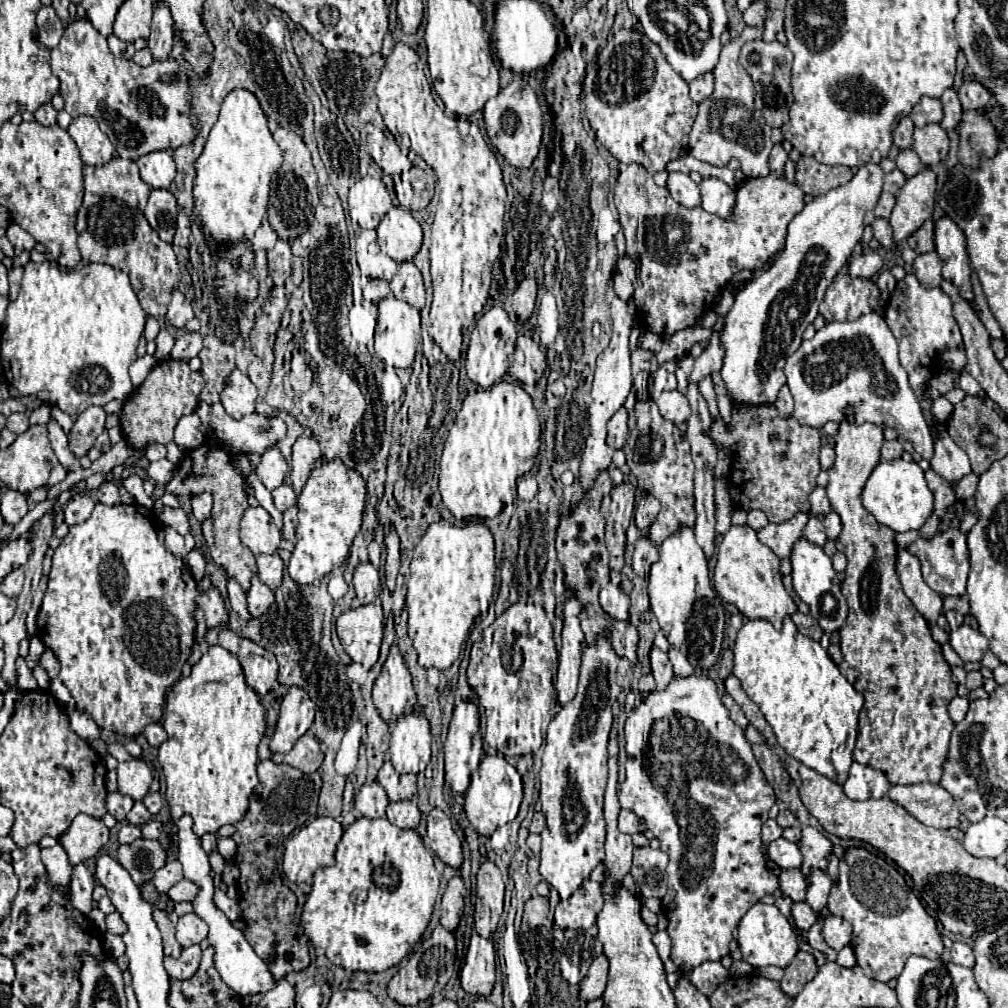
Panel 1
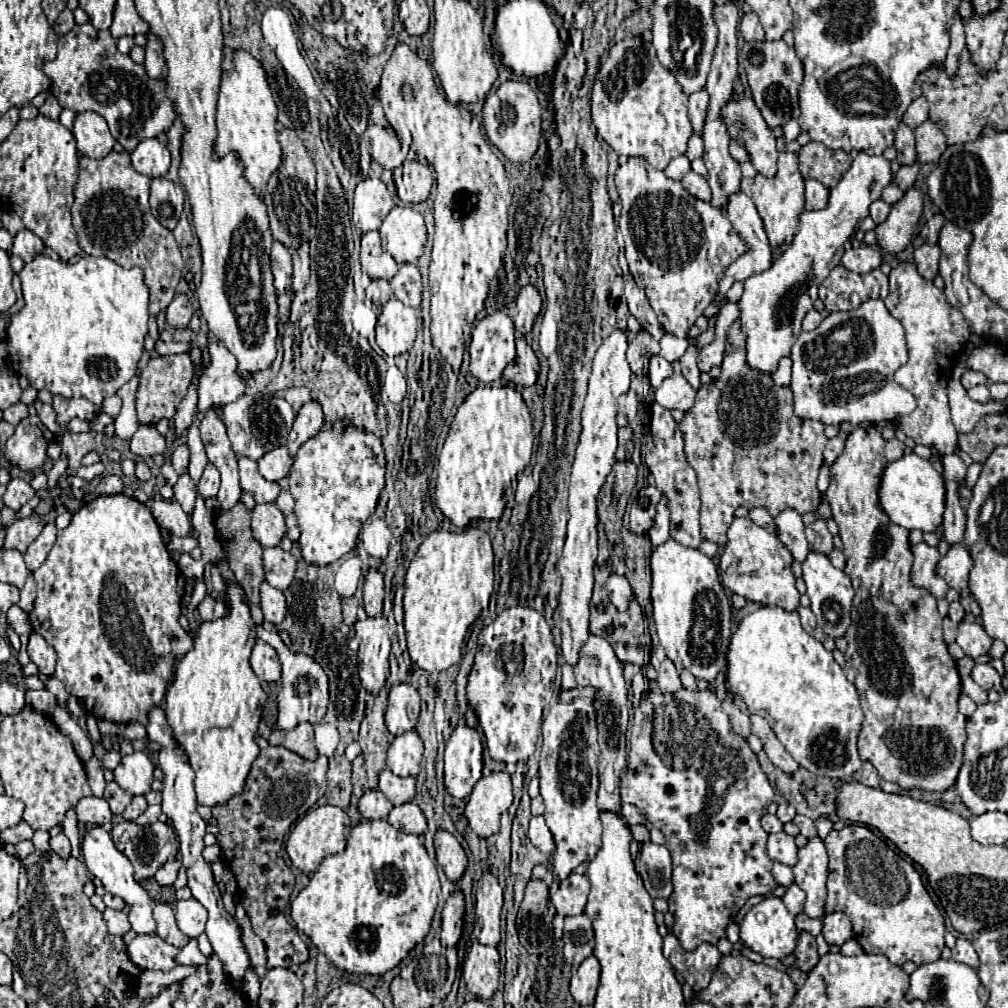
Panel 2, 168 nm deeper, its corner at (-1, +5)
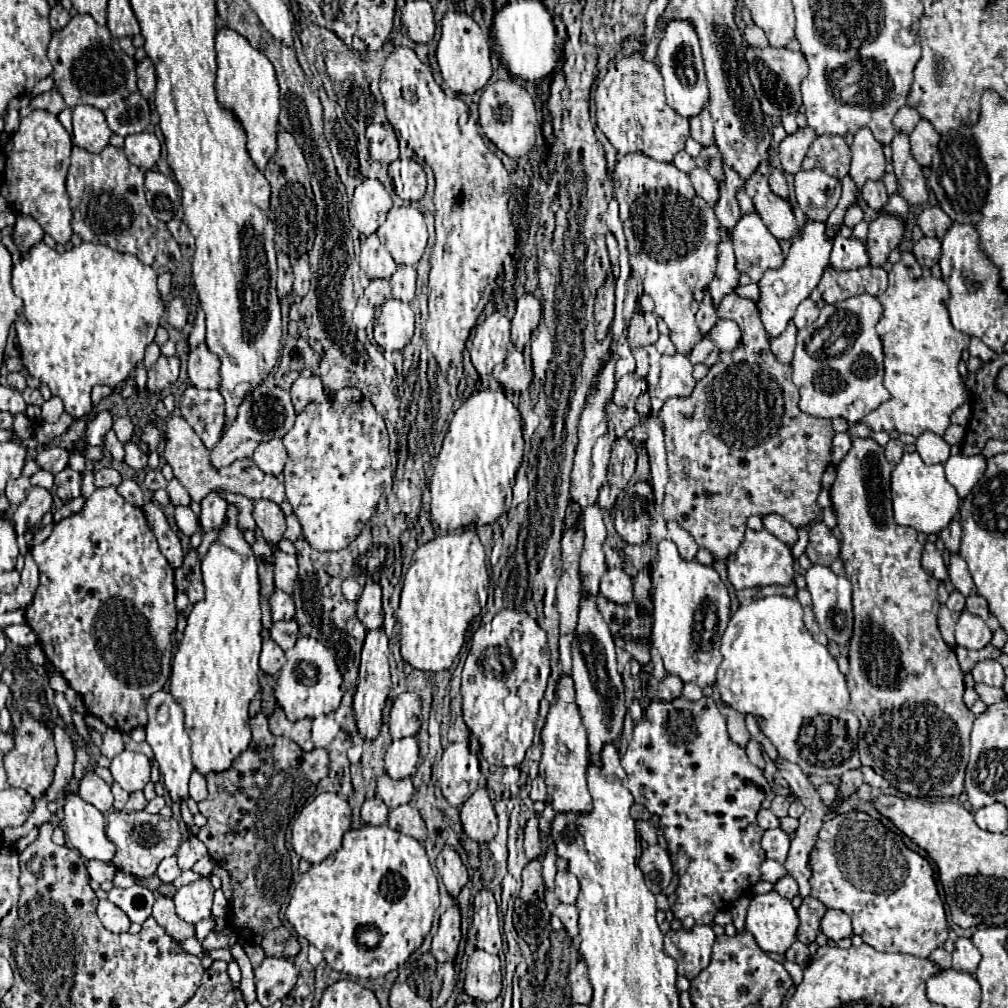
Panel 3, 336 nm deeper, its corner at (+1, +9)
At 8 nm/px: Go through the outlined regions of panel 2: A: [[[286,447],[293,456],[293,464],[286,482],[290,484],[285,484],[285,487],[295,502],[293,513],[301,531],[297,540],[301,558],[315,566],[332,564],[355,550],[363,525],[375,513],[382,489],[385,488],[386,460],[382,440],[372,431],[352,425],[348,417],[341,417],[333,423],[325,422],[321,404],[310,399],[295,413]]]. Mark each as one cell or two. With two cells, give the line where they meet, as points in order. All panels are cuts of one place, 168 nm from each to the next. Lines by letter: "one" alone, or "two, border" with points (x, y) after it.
A: two, border (325, 422), (295, 451), (294, 457)

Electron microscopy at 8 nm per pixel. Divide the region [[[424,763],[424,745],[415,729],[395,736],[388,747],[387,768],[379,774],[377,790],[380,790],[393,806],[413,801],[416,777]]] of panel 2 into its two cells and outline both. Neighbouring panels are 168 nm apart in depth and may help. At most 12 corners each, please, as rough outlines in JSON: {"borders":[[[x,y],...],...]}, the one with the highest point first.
{"borders":[[[415,729],[395,736],[387,767],[401,778],[418,777],[424,745]],[[387,768],[380,790],[393,806],[413,801],[416,777],[401,778]]]}

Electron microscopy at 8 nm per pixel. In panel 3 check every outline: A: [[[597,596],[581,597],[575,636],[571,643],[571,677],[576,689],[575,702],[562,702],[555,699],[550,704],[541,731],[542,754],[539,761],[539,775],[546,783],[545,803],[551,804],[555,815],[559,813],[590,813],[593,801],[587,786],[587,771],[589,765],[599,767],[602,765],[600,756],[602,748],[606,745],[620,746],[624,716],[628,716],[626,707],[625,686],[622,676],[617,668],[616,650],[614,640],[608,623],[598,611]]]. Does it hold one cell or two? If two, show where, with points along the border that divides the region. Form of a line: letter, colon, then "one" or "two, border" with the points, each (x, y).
A: two, border (575, 702), (587, 735), (588, 761), (590, 763)

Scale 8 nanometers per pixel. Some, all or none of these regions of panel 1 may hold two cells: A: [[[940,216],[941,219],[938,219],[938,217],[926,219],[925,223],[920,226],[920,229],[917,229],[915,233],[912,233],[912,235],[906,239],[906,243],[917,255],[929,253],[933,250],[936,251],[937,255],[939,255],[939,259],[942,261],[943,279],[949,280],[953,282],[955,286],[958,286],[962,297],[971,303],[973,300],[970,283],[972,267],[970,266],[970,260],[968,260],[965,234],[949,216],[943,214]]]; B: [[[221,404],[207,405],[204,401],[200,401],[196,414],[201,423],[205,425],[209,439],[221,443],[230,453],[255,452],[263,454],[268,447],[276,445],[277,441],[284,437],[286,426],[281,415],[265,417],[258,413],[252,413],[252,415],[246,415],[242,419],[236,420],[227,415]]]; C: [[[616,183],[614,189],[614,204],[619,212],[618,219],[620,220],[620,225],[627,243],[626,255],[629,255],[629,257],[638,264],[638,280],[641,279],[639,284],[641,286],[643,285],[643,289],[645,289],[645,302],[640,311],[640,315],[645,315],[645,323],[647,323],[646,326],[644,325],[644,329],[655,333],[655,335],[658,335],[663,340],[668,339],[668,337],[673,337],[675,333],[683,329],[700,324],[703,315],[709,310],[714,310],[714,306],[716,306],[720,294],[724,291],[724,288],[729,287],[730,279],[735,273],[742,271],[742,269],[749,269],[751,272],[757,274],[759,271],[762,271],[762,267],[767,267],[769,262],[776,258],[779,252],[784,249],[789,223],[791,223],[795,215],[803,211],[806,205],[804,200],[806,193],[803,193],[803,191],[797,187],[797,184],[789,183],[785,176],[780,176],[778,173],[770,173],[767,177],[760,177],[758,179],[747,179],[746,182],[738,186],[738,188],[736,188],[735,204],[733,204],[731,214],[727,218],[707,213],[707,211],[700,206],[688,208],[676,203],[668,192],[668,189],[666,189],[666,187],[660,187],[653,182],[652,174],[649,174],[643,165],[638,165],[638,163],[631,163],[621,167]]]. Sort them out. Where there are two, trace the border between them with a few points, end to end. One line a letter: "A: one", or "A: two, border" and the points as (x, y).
A: two, border (935, 218), (933, 220), (934, 249)
B: one
C: one

